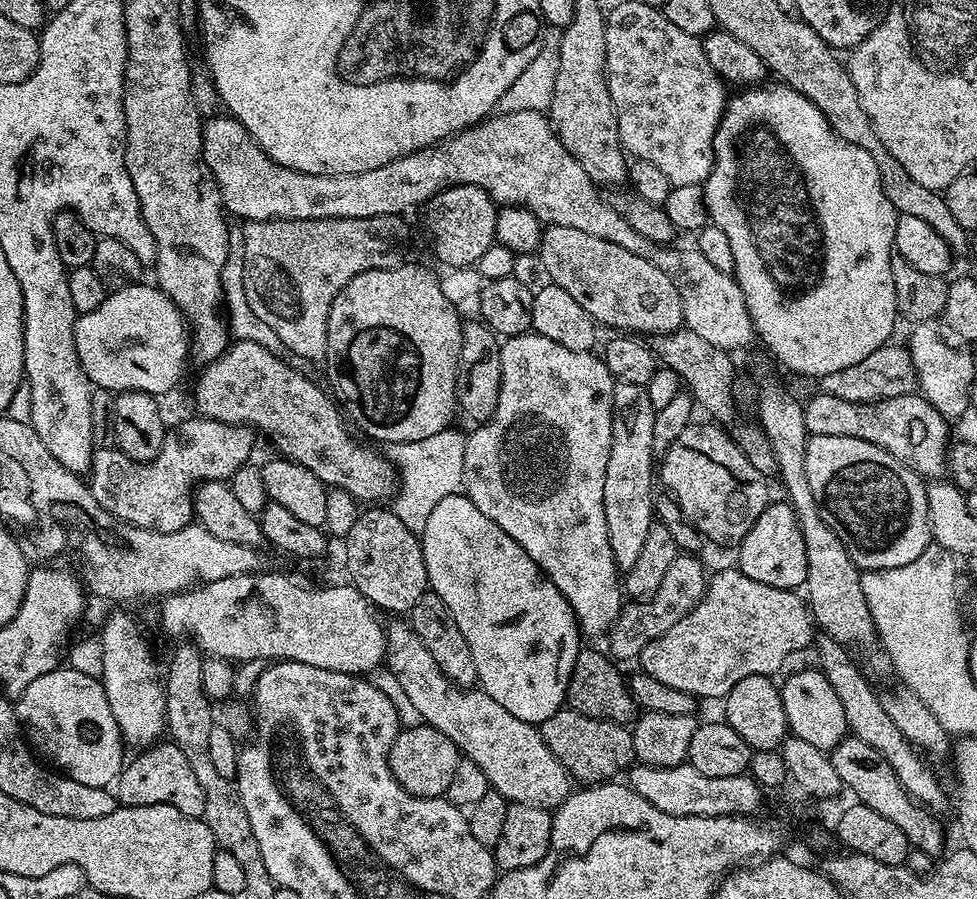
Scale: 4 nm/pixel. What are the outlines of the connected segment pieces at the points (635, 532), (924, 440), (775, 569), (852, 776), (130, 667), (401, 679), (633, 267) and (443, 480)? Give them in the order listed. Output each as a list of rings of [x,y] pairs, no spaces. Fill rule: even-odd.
[[[617,383],[612,390],[612,449],[606,461],[606,482],[602,482],[602,506],[606,510],[606,530],[614,562],[627,574],[646,542],[646,534],[654,523],[654,418],[656,407],[650,402],[645,386]]]
[[[817,391],[815,395],[816,397],[810,402],[807,401],[804,407],[809,437],[862,438],[862,442],[885,448],[890,455],[898,458],[898,462],[902,462],[922,478],[940,478],[945,475],[950,447],[950,424],[923,396],[909,394],[859,404],[846,402],[846,398],[834,398],[821,391]]]
[[[787,502],[769,503],[764,512],[750,526],[744,539],[739,541],[740,562],[738,568],[742,574],[754,578],[757,582],[766,583],[786,589],[800,590],[808,583],[808,562],[806,560],[806,542],[792,505]]]
[[[849,734],[830,750],[830,755],[841,785],[847,791],[849,788],[859,803],[870,806],[870,810],[882,814],[882,818],[890,818],[890,822],[894,822],[898,830],[908,835],[908,843],[912,848],[922,850],[933,858],[939,857],[945,851],[944,828],[936,821],[939,819],[912,799],[902,782],[898,782],[898,774],[894,774],[890,762],[886,762],[886,758],[882,758],[882,754],[874,750],[874,746],[866,746],[862,738]]]
[[[116,612],[98,633],[102,646],[102,674],[99,679],[106,690],[106,702],[114,710],[125,745],[143,750],[159,741],[166,732],[164,711],[166,696],[161,683],[162,672],[156,669],[156,660],[140,633],[135,620],[124,612]],[[161,735],[161,736],[160,736]]]
[[[404,618],[393,620],[396,621],[392,625],[389,623],[386,628],[388,637],[386,668],[398,680],[402,692],[410,700],[411,705],[422,714],[424,723],[446,734],[446,738],[450,738],[450,742],[454,742],[461,753],[467,759],[474,761],[482,770],[482,774],[486,774],[489,785],[511,803],[532,804],[547,808],[559,807],[559,804],[573,791],[574,781],[562,766],[562,762],[558,762],[558,758],[550,754],[550,746],[546,746],[546,742],[540,737],[539,727],[522,722],[522,718],[514,718],[510,710],[498,706],[498,702],[494,702],[494,698],[490,698],[490,694],[482,690],[465,690],[463,687],[452,685],[446,678],[446,674],[438,670],[438,662],[434,662],[434,654],[430,654],[430,650],[422,646],[422,638],[418,638],[411,623]]]
[[[548,226],[543,229],[538,256],[544,259],[544,264],[548,267],[547,279],[566,290],[566,294],[570,294],[570,298],[574,298],[574,302],[578,302],[578,306],[582,306],[582,310],[586,310],[586,314],[590,314],[597,325],[609,324],[616,328],[612,330],[639,334],[644,338],[665,336],[676,332],[683,325],[682,302],[678,290],[674,290],[674,282],[670,282],[670,278],[662,274],[662,270],[658,270],[658,266],[638,254],[630,254],[614,242],[582,234],[582,230]]]
[[[455,427],[443,428],[430,438],[418,442],[402,442],[387,445],[386,455],[396,466],[398,487],[390,508],[402,520],[408,530],[422,534],[426,530],[426,518],[430,510],[442,502],[442,498],[455,496],[464,482],[464,442],[465,433],[455,432]]]

